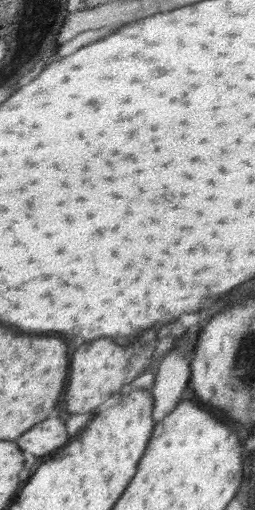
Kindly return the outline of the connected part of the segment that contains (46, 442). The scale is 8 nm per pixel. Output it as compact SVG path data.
M61 419L43 421L43 425L35 425L27 437L19 437L17 445L23 445L23 451L33 453L37 457L57 451L59 447L67 444L68 437L65 423Z

